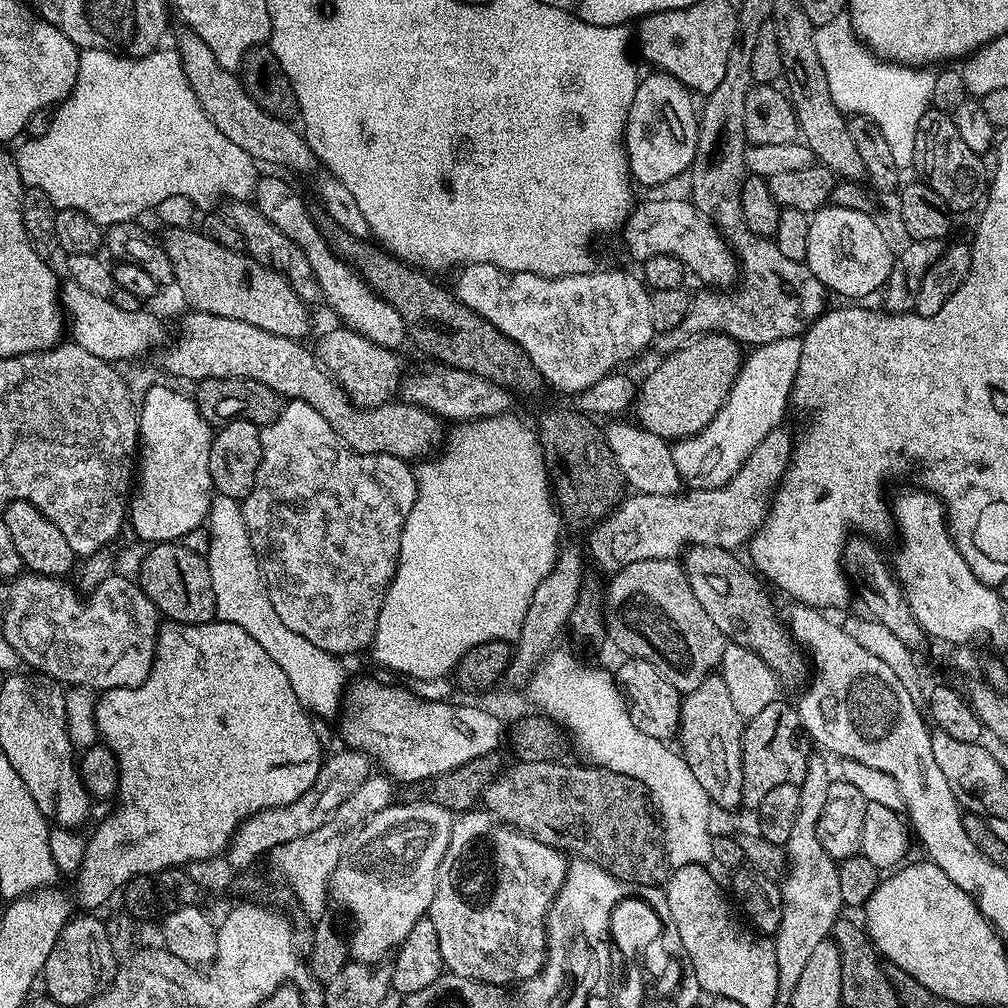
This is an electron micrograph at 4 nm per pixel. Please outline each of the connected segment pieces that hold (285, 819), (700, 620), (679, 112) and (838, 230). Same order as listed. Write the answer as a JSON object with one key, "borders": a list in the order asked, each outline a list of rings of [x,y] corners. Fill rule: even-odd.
{"borders":[[[[355,750],[343,751],[334,753],[329,760],[327,757],[321,763],[318,778],[314,778],[314,786],[310,786],[310,790],[306,790],[302,798],[286,806],[264,808],[240,824],[226,849],[226,857],[228,856],[229,862],[233,864],[233,869],[251,869],[254,865],[252,863],[259,856],[267,857],[279,844],[294,842],[294,838],[302,838],[302,834],[318,830],[318,826],[322,826],[326,818],[330,818],[330,814],[334,814],[334,810],[338,810],[338,806],[342,806],[342,802],[346,802],[346,798],[350,798],[350,794],[354,794],[354,790],[358,790],[358,786],[362,786],[362,782],[366,782],[366,778],[373,775],[373,761],[365,753]]],[[[643,560],[630,562],[621,568],[606,584],[604,594],[604,630],[628,658],[650,662],[681,694],[692,692],[707,676],[719,669],[726,638],[706,610],[702,610],[683,567],[676,560]]],[[[649,71],[649,76],[636,85],[634,102],[630,106],[628,124],[624,128],[624,149],[628,152],[628,162],[632,179],[644,188],[656,188],[668,184],[675,176],[683,177],[692,167],[696,156],[696,133],[698,131],[698,108],[692,105],[693,93],[678,78],[668,72]]],[[[825,206],[809,219],[810,246],[808,247],[807,265],[810,271],[816,275],[818,282],[824,284],[829,293],[837,292],[840,296],[849,296],[849,301],[860,302],[863,296],[871,292],[879,293],[890,278],[894,248],[888,245],[884,232],[872,221],[873,217],[866,212],[858,210],[846,210],[835,206]]]]}

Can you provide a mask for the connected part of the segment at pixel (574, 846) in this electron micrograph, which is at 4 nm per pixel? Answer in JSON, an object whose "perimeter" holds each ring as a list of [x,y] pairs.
{"perimeter":[[[516,762],[513,768],[505,767],[484,791],[483,807],[501,824],[594,862],[613,880],[663,885],[670,875],[666,832],[644,781],[583,763],[564,763]]]}

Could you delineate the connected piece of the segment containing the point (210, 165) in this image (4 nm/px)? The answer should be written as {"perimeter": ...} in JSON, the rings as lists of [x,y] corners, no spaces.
{"perimeter":[[[164,46],[152,52],[149,56],[138,57],[107,52],[106,50],[94,50],[93,48],[83,49],[80,54],[78,78],[72,95],[55,109],[50,122],[50,130],[46,130],[46,134],[33,136],[25,139],[25,141],[25,144],[20,148],[20,152],[15,153],[16,165],[20,171],[20,183],[27,187],[37,187],[38,190],[42,190],[57,210],[69,208],[70,210],[81,211],[82,214],[88,215],[94,223],[101,226],[136,220],[147,208],[150,208],[150,210],[159,209],[161,202],[166,198],[174,198],[174,194],[182,194],[186,198],[190,198],[192,203],[200,210],[215,209],[212,207],[216,203],[219,205],[225,198],[248,202],[256,195],[258,161],[250,154],[246,154],[246,150],[242,150],[242,146],[230,142],[230,138],[226,138],[226,134],[222,134],[222,130],[218,130],[218,126],[214,126],[214,122],[210,122],[206,110],[202,110],[202,106],[194,94],[186,76],[186,70],[182,68],[182,58],[175,47],[167,48],[167,46]]]}

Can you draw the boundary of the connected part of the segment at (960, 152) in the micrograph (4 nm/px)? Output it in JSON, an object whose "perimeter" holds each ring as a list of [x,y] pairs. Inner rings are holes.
{"perimeter":[[[929,107],[922,114],[916,135],[914,168],[924,175],[921,177],[932,187],[934,194],[938,194],[942,202],[946,202],[953,214],[968,212],[972,207],[975,209],[985,199],[990,176],[986,168],[984,172],[984,164],[980,160],[983,160],[981,153],[970,150],[970,146],[962,142],[962,134],[958,134],[958,126],[954,126],[949,113]]]}

